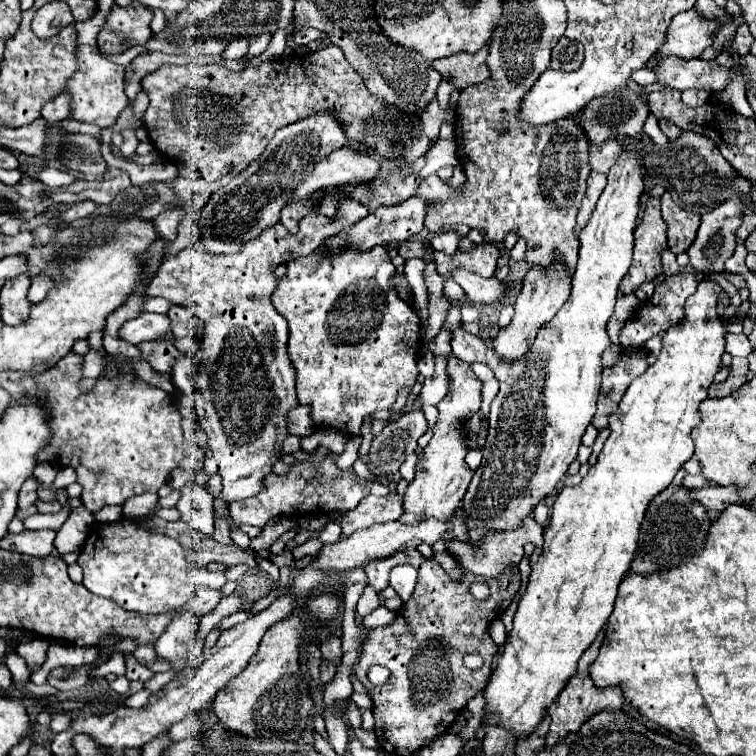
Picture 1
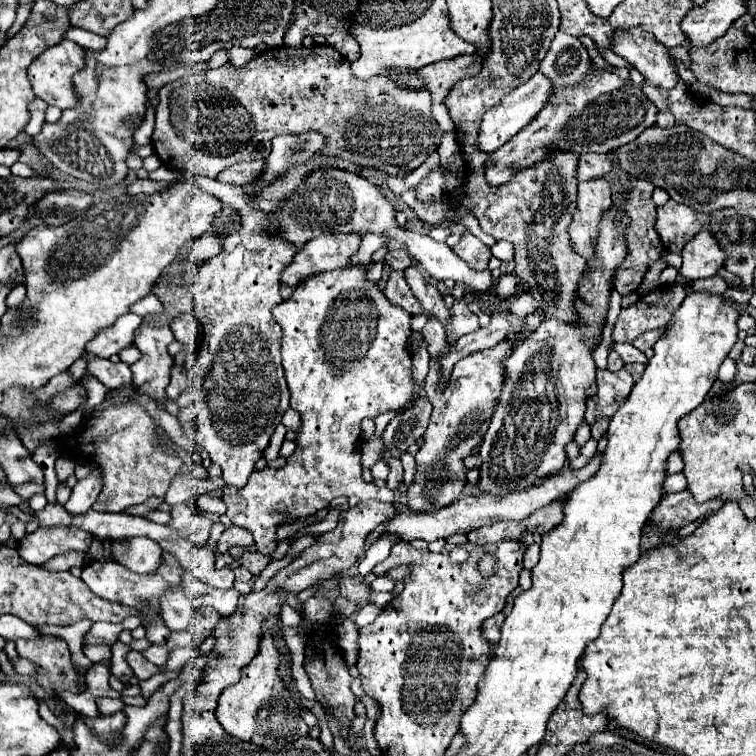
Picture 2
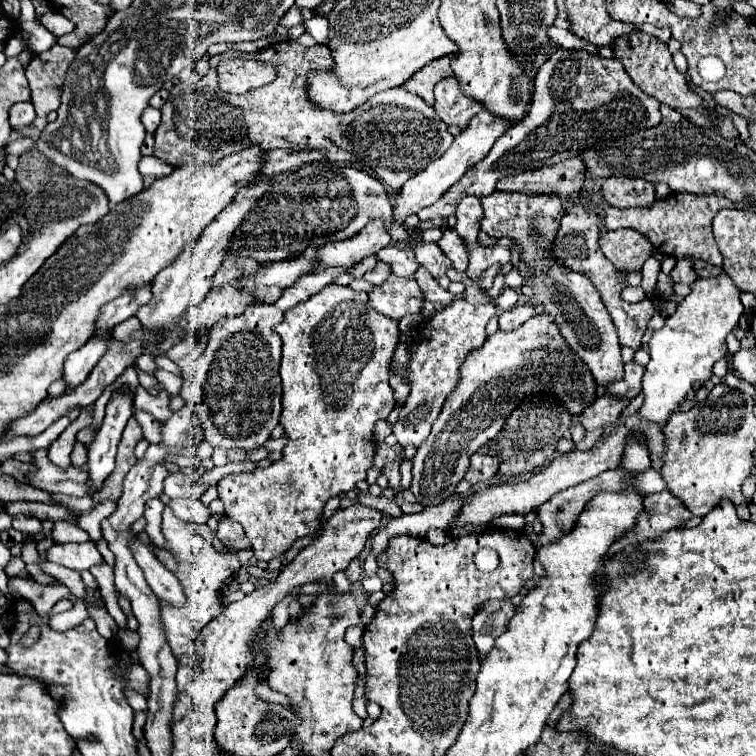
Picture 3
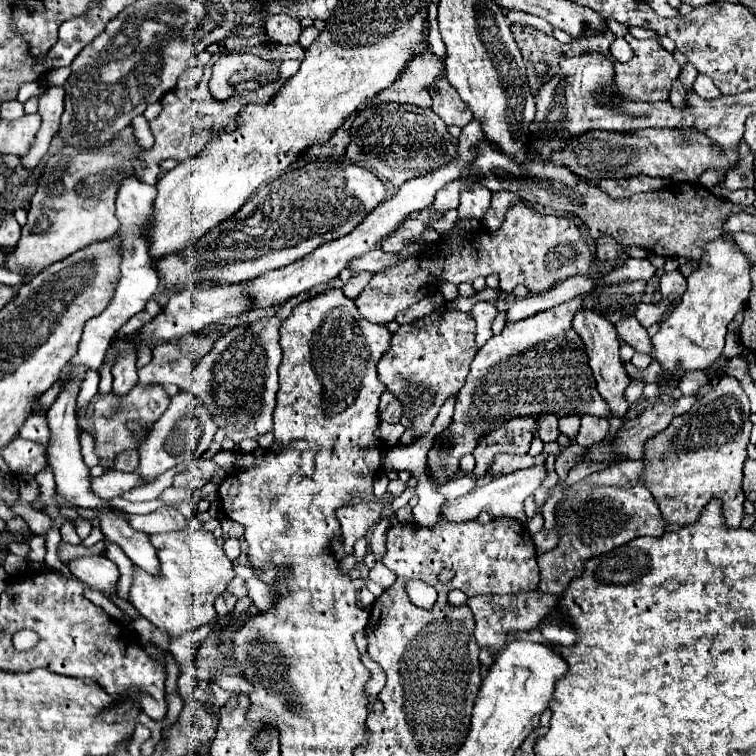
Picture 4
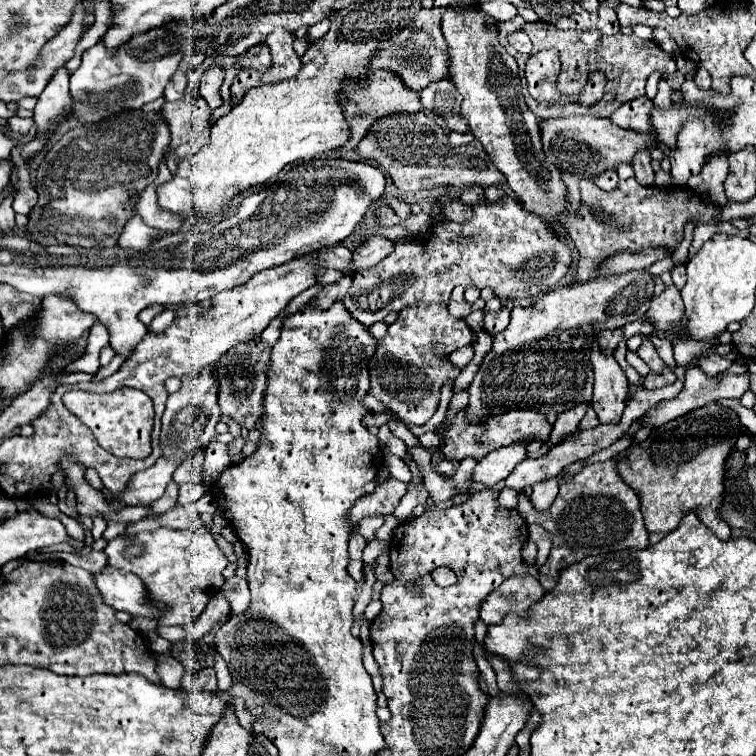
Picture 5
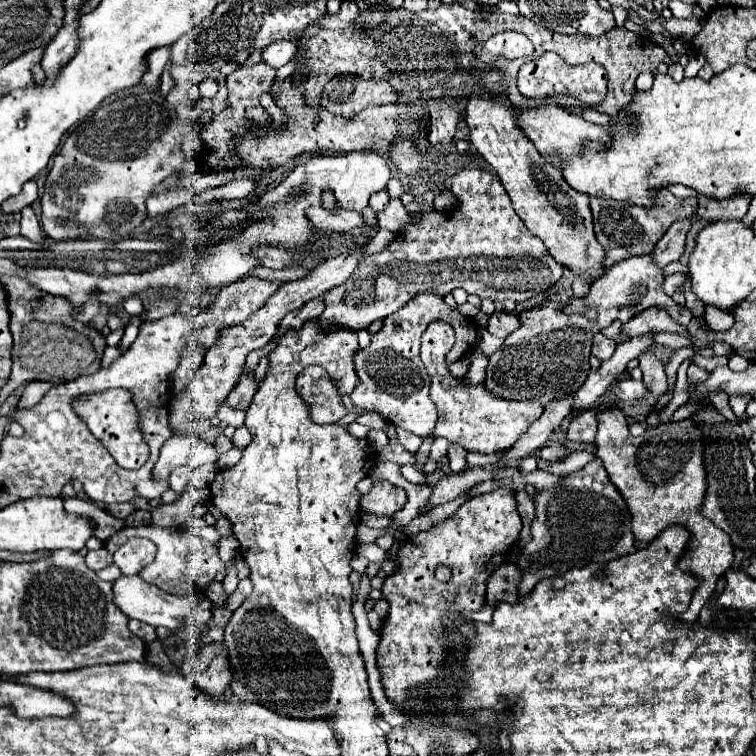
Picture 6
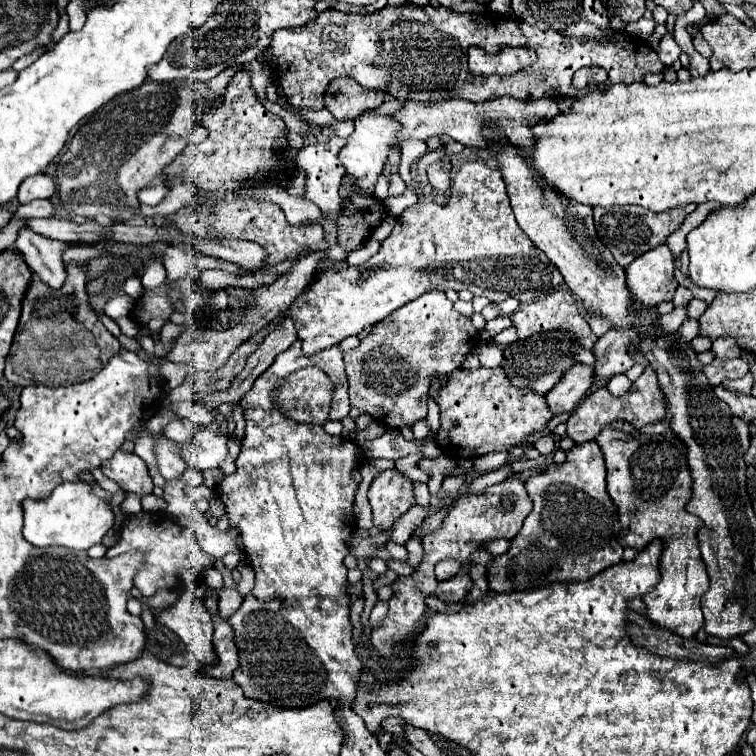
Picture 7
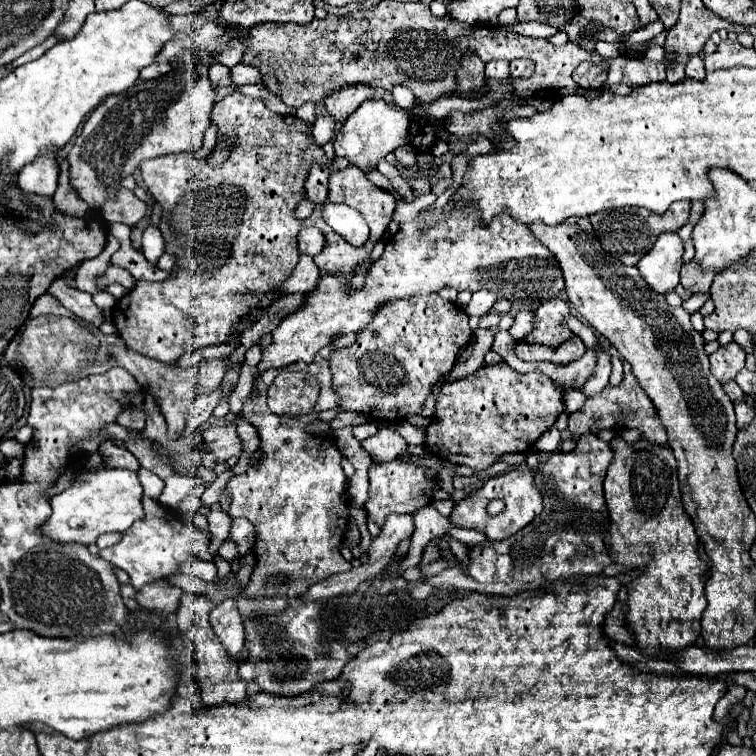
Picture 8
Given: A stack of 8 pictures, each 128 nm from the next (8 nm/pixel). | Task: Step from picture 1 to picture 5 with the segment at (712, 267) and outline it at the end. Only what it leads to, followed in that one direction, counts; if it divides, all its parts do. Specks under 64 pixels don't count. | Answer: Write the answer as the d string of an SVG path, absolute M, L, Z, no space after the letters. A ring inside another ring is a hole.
M668 286L658 298L652 298L652 306L644 318L654 326L656 332L678 332L684 318L684 302L676 286Z

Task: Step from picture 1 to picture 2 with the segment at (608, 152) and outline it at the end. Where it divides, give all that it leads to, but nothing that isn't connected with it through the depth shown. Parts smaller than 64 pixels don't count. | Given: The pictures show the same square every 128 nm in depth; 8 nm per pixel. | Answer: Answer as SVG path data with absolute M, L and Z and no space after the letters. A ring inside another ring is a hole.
M582 154L578 158L576 180L582 182L582 180L598 178L600 174L606 174L612 168L614 168L614 162L612 162L610 154Z

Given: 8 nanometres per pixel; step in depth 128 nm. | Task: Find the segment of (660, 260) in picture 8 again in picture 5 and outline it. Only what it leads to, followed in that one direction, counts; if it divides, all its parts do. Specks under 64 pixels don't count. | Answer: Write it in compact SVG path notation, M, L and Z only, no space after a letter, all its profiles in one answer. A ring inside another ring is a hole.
M626 272L606 278L594 278L584 284L572 284L544 294L532 306L516 306L512 310L512 320L504 332L494 336L494 346L484 358L478 374L474 376L468 394L468 416L480 420L488 414L500 414L508 410L538 410L548 420L556 420L558 414L592 400L592 364L590 364L590 344L594 334L606 328L618 328L630 322L636 322L648 310L648 304L654 296L654 278L648 272Z

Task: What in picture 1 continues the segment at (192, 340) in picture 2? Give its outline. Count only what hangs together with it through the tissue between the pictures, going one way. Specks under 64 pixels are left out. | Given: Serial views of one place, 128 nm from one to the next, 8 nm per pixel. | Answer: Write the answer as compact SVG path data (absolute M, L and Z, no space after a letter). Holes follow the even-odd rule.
M148 298L144 304L142 304L142 312L156 312L156 314L168 314L170 310L170 302L164 300L164 298Z

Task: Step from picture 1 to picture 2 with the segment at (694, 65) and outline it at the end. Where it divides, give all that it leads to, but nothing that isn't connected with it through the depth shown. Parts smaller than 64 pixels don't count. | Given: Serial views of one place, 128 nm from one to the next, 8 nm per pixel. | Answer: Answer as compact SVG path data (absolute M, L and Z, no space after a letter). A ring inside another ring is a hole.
M642 28L616 32L616 36L612 36L610 50L622 56L628 64L636 66L638 72L654 86L672 88L678 80L678 70L672 66L674 58L670 52Z

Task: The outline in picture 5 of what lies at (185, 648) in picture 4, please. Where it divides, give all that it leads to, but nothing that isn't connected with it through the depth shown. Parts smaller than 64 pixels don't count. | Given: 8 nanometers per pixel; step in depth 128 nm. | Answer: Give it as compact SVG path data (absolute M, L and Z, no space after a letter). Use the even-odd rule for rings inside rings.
M222 592L214 594L214 596L210 598L208 606L204 608L200 620L198 620L198 628L196 628L196 622L194 622L192 628L190 628L190 632L188 632L188 636L194 638L194 640L202 638L206 632L210 632L212 626L216 626L218 622L222 622L222 620L228 616L228 612L230 612L230 604L228 604L228 600L224 598L224 594L222 594Z

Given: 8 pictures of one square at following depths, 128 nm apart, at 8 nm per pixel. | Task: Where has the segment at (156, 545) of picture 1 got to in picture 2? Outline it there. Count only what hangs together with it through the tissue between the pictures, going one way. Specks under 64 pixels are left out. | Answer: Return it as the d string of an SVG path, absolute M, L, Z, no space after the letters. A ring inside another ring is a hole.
M164 552L164 562L162 566L152 572L152 574L136 574L132 570L128 570L126 566L118 564L118 562L104 562L104 564L98 564L98 562L90 562L84 570L82 570L82 580L86 582L86 586L98 594L100 598L106 598L106 600L112 600L112 602L122 602L126 606L136 606L140 600L146 600L150 604L150 608L154 610L160 610L160 604L158 604L158 598L170 590L172 586L180 586L184 584L182 582L182 564L170 556L168 552Z

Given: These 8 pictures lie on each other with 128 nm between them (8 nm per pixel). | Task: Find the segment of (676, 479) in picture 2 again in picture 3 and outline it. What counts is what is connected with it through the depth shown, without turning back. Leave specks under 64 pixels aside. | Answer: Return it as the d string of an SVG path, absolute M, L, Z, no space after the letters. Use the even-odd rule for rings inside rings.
M648 470L646 474L640 474L636 478L636 490L640 490L642 494L652 494L652 492L664 492L666 484L660 478L660 474L656 470Z

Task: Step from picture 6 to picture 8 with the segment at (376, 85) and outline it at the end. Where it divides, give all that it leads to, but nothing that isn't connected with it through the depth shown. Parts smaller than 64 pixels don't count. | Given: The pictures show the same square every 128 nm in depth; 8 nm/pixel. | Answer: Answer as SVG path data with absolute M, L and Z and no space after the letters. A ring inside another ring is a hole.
M354 84L354 86L346 86L346 88L326 96L324 106L330 112L330 116L334 116L338 122L342 122L368 98L372 98L372 88L366 84Z

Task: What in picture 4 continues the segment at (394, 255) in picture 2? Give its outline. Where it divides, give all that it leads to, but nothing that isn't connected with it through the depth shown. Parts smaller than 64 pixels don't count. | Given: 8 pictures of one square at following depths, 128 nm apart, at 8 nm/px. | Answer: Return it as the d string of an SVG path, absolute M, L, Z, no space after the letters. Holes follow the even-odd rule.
M360 272L360 274L356 274L356 276L352 276L346 284L344 284L344 294L348 296L348 298L356 298L358 296L358 292L360 290L364 290L364 286L368 284L368 280L370 280L370 276L372 276L372 272Z

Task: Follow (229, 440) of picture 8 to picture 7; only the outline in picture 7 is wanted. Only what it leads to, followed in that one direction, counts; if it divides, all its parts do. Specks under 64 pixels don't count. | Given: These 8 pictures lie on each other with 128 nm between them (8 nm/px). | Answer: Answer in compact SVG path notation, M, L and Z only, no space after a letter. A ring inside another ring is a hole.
M200 430L192 444L184 446L184 456L200 470L216 470L228 454L228 436L218 430Z

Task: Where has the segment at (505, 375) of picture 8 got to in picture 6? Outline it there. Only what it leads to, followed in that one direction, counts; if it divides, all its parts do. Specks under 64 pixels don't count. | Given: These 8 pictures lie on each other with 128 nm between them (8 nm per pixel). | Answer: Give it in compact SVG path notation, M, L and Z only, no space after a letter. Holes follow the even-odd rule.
M432 322L422 336L420 358L430 374L430 396L438 408L438 426L434 428L434 436L442 437L449 442L462 444L468 452L478 454L494 454L500 450L508 450L530 426L540 418L542 406L536 402L512 402L498 396L492 396L484 388L484 382L476 386L466 386L464 378L454 378L446 366L446 352L450 350L450 336L454 336L454 328L446 322ZM442 422L442 424L440 424ZM474 426L476 426L476 446L474 446Z

